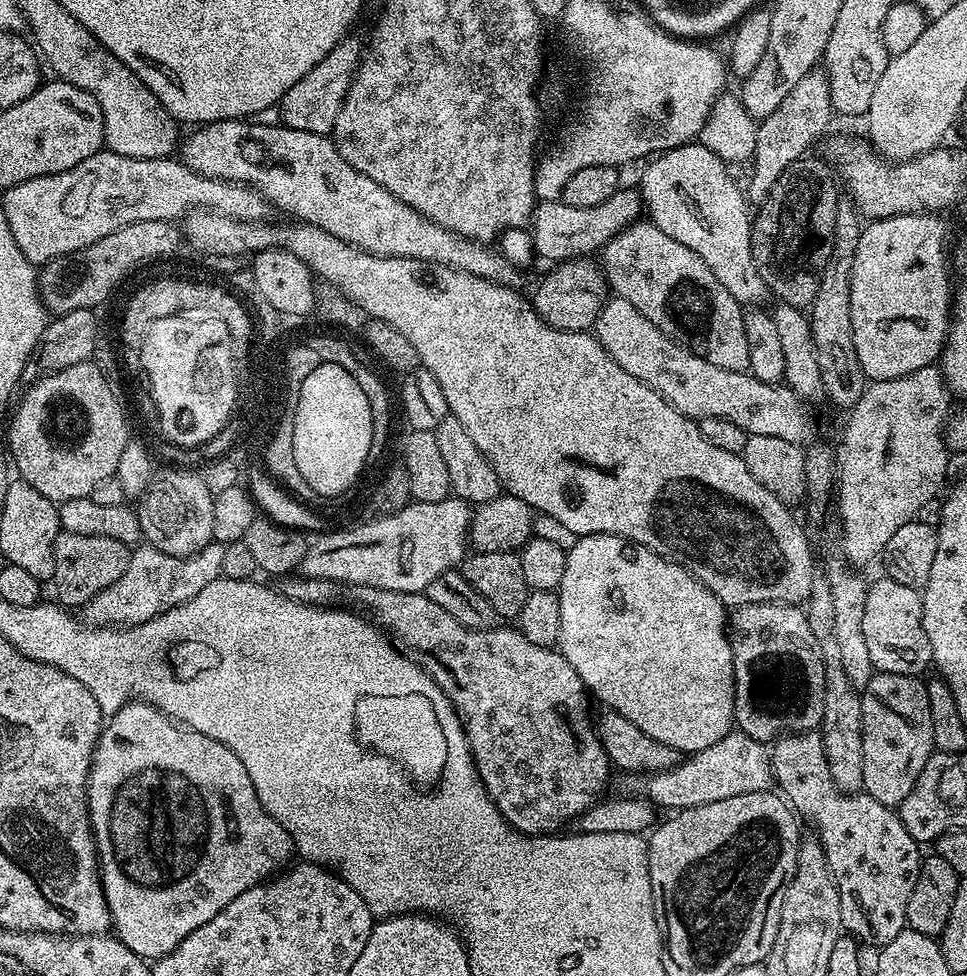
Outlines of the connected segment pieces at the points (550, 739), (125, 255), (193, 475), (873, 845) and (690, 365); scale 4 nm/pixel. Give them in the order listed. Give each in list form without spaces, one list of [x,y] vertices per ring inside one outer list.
[[[299,574],[283,577],[278,590],[299,604],[351,610],[387,632],[398,651],[448,695],[464,726],[472,761],[488,791],[489,801],[494,808],[496,804],[495,811],[517,832],[529,838],[559,833],[567,820],[568,823],[575,821],[579,812],[586,811],[605,795],[610,765],[596,733],[593,713],[588,713],[590,696],[582,678],[578,678],[578,670],[574,670],[556,648],[534,646],[534,642],[529,642],[516,626],[493,626],[482,630],[462,626],[424,592],[378,590],[369,584],[339,584],[326,578]]]
[[[166,220],[130,222],[106,238],[98,238],[90,246],[72,254],[48,261],[38,272],[40,301],[53,317],[70,310],[99,309],[99,304],[119,286],[143,260],[160,260],[172,256],[182,245],[182,232],[175,223]]]
[[[172,466],[164,468],[165,472],[157,471],[152,477],[146,494],[141,496],[136,508],[136,517],[140,520],[141,537],[151,547],[162,550],[166,554],[175,556],[189,556],[198,550],[202,550],[208,544],[213,543],[212,531],[214,530],[214,506],[213,494],[207,488],[203,475],[199,471],[189,470],[187,474],[180,475]]]
[[[792,730],[781,734],[776,737],[770,751],[775,787],[805,821],[808,819],[814,827],[820,828],[818,839],[824,848],[830,874],[838,886],[843,931],[847,935],[855,936],[864,946],[883,946],[898,938],[898,934],[906,927],[906,902],[910,902],[914,882],[918,882],[921,845],[908,833],[906,826],[902,826],[899,815],[893,809],[882,806],[882,802],[878,802],[873,796],[849,794],[837,788],[834,778],[830,778],[830,766],[824,757],[824,743],[819,731]]]
[[[619,298],[605,299],[604,308],[594,325],[594,335],[602,342],[606,354],[610,354],[610,358],[614,358],[614,362],[618,362],[618,366],[622,366],[626,374],[634,374],[634,378],[646,382],[646,386],[662,394],[662,398],[666,398],[666,402],[670,402],[670,406],[674,406],[674,410],[678,410],[683,416],[697,422],[706,418],[726,418],[728,422],[742,426],[742,430],[749,436],[767,434],[770,438],[782,438],[786,442],[794,442],[801,446],[813,443],[812,435],[816,432],[816,420],[812,417],[813,405],[805,397],[783,382],[767,384],[752,376],[748,370],[731,372],[714,366],[714,362],[706,362],[706,358],[692,351],[691,347],[679,344],[658,325],[650,322],[650,318],[634,310],[630,302]]]

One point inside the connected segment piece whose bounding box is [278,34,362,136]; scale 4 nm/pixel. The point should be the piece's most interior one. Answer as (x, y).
(312, 104)

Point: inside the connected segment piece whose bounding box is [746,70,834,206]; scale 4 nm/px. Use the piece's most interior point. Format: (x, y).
(783, 137)

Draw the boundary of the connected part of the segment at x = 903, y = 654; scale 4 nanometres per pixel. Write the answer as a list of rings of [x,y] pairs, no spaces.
[[[889,578],[872,580],[868,585],[866,594],[866,610],[862,610],[862,638],[866,640],[866,647],[870,654],[870,662],[876,672],[889,672],[890,674],[906,674],[907,676],[923,677],[924,671],[932,664],[932,651],[930,642],[922,626],[924,613],[924,598],[917,589],[904,586]]]

